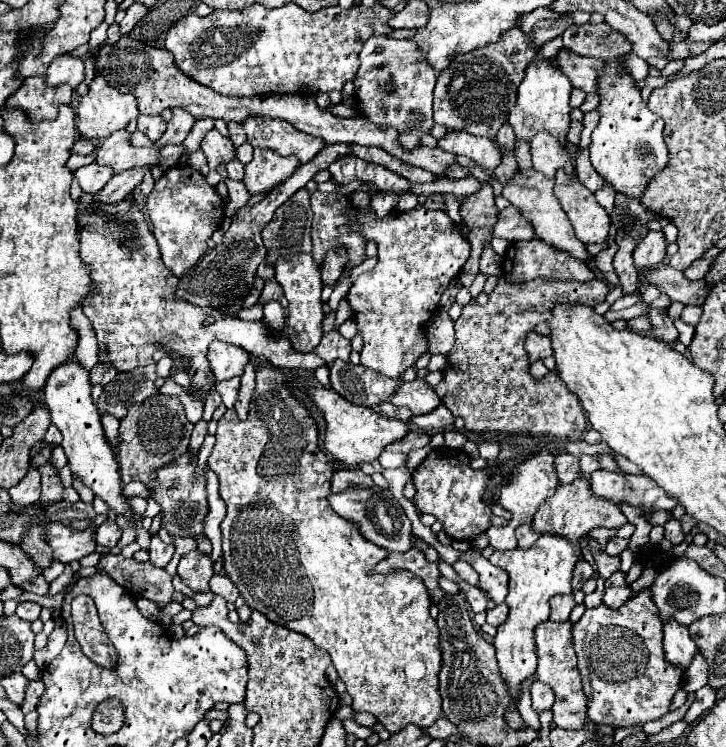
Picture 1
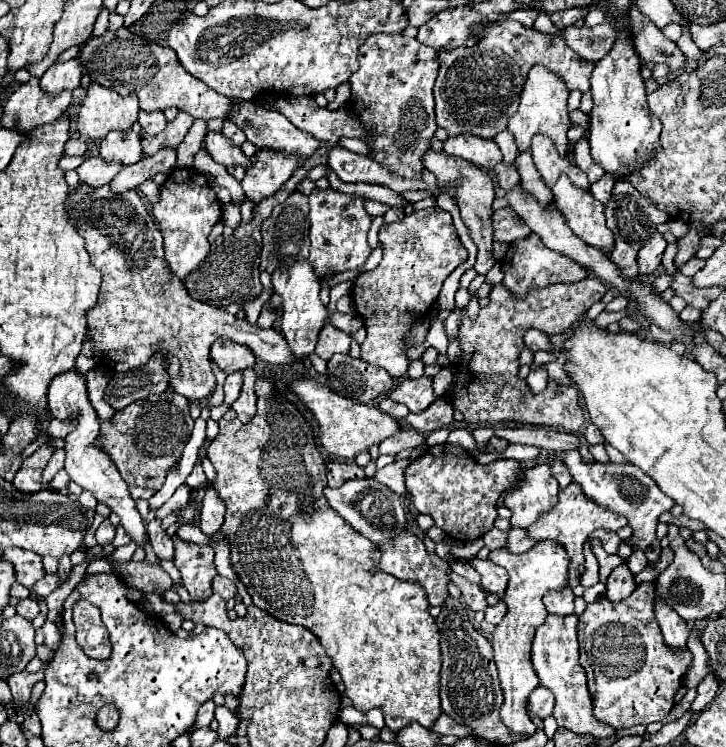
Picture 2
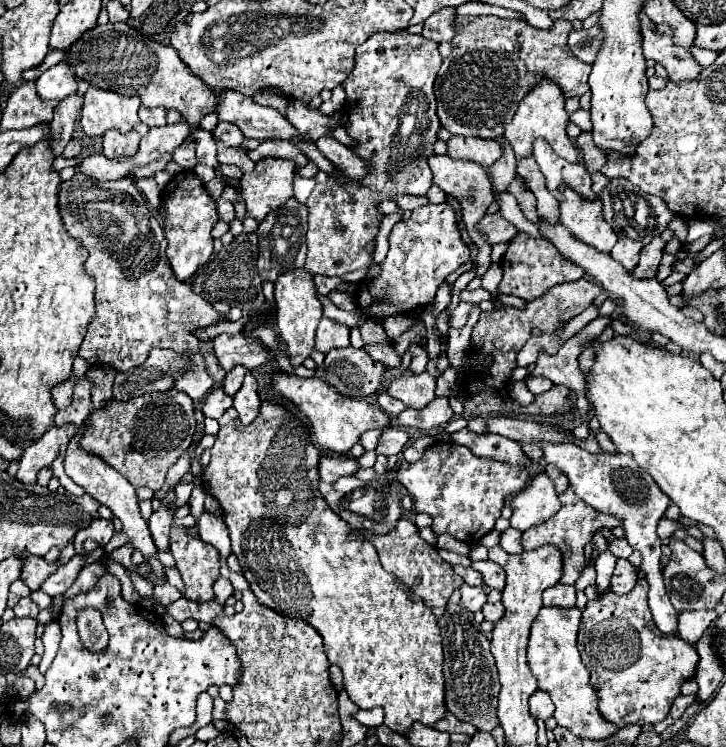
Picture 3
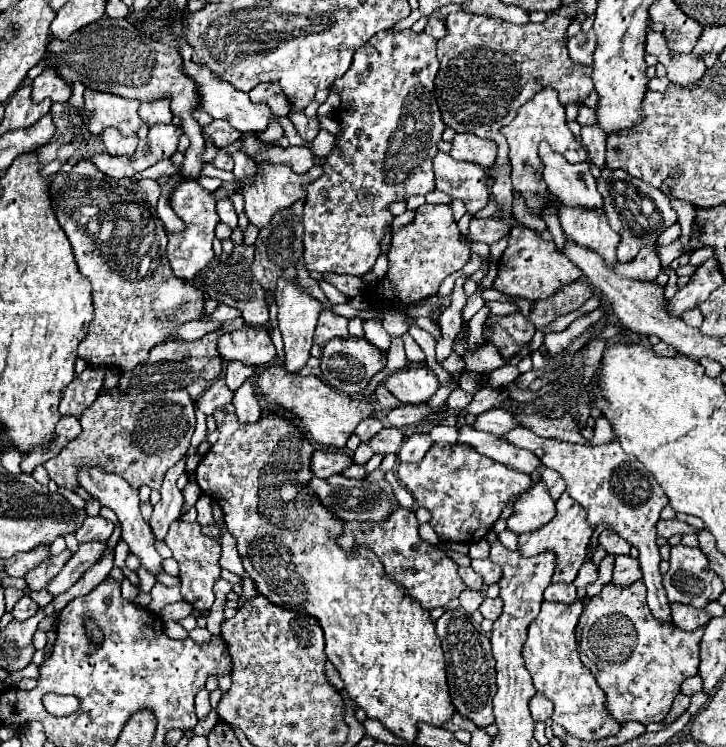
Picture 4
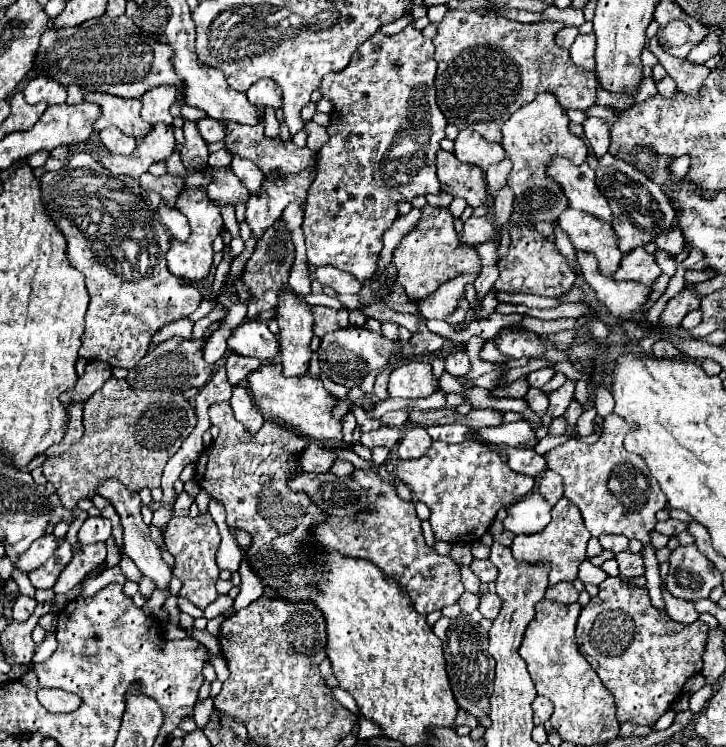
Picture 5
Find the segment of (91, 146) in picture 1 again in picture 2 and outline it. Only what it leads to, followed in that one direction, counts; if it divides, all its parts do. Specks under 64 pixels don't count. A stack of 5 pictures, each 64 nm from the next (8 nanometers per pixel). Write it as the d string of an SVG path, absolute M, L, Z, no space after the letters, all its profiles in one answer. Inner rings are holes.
M72 138L68 144L66 144L66 156L84 156L88 152L88 142L84 140L78 140L78 138Z

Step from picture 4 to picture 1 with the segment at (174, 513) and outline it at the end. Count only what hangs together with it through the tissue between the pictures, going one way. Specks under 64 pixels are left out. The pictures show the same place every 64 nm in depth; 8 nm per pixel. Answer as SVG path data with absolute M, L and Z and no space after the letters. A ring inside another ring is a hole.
M154 536L152 542L150 542L150 550L148 550L148 554L150 554L150 564L160 566L160 568L166 568L168 562L172 560L174 546L168 546L168 544L164 544L158 536Z

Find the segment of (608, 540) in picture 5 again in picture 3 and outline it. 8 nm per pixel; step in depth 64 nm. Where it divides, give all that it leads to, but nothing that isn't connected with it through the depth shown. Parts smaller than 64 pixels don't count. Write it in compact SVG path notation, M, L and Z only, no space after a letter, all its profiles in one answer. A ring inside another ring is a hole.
M618 538L618 540L610 542L610 544L608 544L608 550L610 550L616 558L628 558L628 556L632 554L632 548L630 548L630 544L628 544L624 538Z

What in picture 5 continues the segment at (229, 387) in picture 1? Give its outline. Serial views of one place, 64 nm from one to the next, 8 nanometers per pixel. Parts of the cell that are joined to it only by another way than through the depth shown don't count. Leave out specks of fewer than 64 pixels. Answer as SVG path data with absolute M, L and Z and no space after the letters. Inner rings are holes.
M230 354L228 360L226 360L228 382L232 386L238 386L248 374L258 370L258 366L260 366L258 358L244 358L244 356L238 356L238 354Z

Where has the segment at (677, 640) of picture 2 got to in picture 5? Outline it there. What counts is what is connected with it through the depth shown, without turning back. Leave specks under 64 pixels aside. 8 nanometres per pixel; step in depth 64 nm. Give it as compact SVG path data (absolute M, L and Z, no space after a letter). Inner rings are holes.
M610 414L604 418L604 434L596 444L584 444L578 438L570 438L568 442L550 450L544 458L548 468L562 476L564 480L564 496L574 502L586 522L586 528L592 536L600 534L624 534L626 538L636 538L644 546L644 578L646 588L650 594L650 602L656 610L664 612L664 598L662 598L662 578L658 574L658 560L656 550L650 544L650 532L656 526L656 512L664 508L666 494L660 490L658 482L650 478L644 460L638 454L624 450L624 436L632 424L626 424L620 416ZM518 420L518 422L494 426L494 428L478 428L476 436L492 444L506 444L512 447L517 447L519 444L534 447L538 443L532 426L526 420Z

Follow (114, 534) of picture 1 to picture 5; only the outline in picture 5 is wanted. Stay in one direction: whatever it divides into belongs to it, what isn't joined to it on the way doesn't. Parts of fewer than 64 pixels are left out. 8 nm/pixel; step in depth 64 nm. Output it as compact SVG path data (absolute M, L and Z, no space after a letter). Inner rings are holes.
M98 516L98 518L86 518L80 532L78 532L78 542L80 544L94 544L94 542L104 542L112 534L112 524Z

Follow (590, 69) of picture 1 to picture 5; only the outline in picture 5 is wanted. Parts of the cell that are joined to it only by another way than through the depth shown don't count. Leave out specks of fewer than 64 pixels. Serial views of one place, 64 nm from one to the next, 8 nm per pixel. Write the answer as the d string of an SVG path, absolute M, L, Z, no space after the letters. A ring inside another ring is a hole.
M448 10L444 20L438 24L438 38L434 38L436 54L434 60L438 62L436 72L436 96L442 114L446 116L448 124L454 124L458 130L474 128L482 138L490 142L502 142L500 126L522 106L528 104L540 92L552 92L558 96L558 102L564 110L578 108L586 110L594 106L596 98L596 76L592 70L582 70L570 62L568 50L560 48L554 38L564 24L560 22L534 22L534 24L520 24L506 20L496 14L476 14L466 10Z

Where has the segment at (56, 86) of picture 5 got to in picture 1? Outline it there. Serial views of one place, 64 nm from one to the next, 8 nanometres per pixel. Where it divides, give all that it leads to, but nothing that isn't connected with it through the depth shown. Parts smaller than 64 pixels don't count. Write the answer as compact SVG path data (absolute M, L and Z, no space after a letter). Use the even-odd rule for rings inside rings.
M70 54L58 56L46 72L46 84L48 86L68 84L70 88L76 88L82 80L84 80L84 60L70 56Z

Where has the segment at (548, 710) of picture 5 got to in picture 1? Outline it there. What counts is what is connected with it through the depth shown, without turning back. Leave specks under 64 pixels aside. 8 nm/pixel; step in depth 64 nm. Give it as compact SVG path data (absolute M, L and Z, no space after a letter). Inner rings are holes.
M536 680L532 684L532 708L536 712L542 712L542 710L552 708L552 704L554 704L554 692L550 690L550 686Z

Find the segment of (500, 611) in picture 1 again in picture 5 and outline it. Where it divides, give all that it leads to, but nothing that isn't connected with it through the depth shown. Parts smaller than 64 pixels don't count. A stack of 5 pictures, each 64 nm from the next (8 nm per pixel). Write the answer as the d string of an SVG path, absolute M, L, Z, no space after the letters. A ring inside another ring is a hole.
M486 592L486 594L482 594L482 602L480 602L478 610L482 612L484 618L494 620L494 618L498 616L498 612L500 612L500 606L502 606L500 596L498 596L498 594L490 594L490 592Z

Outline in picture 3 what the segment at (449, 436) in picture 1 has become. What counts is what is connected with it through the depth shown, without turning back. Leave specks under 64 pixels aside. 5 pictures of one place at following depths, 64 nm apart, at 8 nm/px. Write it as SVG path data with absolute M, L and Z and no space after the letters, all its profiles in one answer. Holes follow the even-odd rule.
M462 428L450 436L450 442L466 446L476 456L482 456L482 458L494 458L500 462L522 464L522 466L530 464L530 460L524 456L518 442L504 438L504 436L498 436L498 434L482 434L480 436L480 434L470 432L468 428Z

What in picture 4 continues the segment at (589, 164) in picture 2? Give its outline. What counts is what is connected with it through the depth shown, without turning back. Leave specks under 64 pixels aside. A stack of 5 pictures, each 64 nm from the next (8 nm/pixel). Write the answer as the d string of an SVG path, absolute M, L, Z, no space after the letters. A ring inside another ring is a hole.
M584 126L580 132L580 142L584 146L584 150L588 152L588 162L604 168L604 160L606 160L606 134L596 126Z

